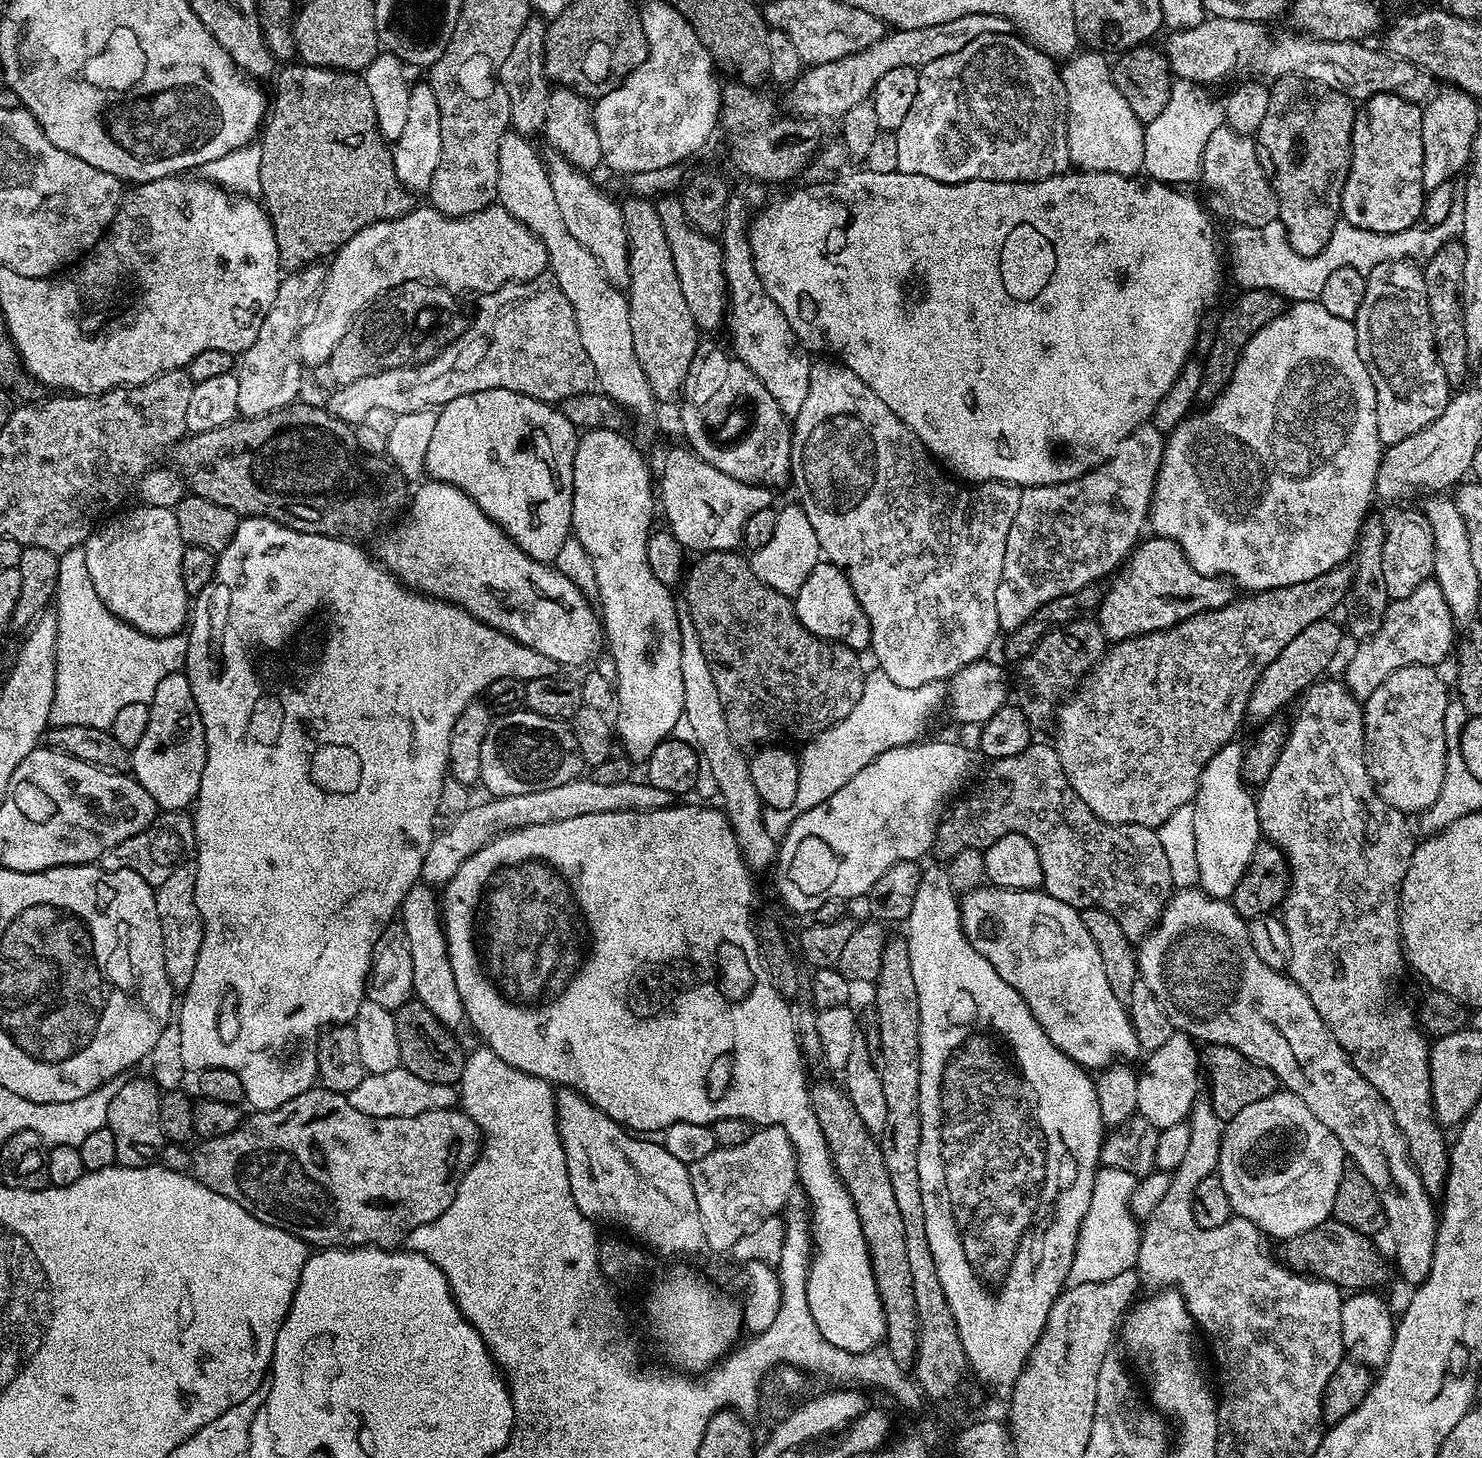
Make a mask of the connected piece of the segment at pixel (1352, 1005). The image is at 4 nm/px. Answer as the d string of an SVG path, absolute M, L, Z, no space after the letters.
M1321 678L1312 684L1308 691L1299 697L1295 705L1296 717L1292 716L1288 737L1285 746L1274 763L1274 770L1270 772L1264 784L1259 785L1256 796L1256 809L1258 810L1258 822L1261 833L1272 843L1284 851L1284 857L1290 865L1290 879L1288 882L1288 894L1282 905L1282 919L1286 926L1286 934L1290 934L1290 950L1288 951L1288 963L1286 975L1288 979L1297 984L1304 991L1306 998L1314 1002L1314 1010L1322 1014L1322 1022L1330 1030L1330 1034L1342 1046L1342 1050L1350 1058L1350 1062L1386 1098L1390 1106L1390 1114L1394 1116L1394 1122L1398 1130L1404 1136L1408 1147L1408 1157L1418 1170L1422 1178L1422 1186L1426 1186L1428 1195L1436 1198L1444 1191L1444 1183L1448 1177L1448 1154L1450 1151L1449 1141L1444 1141L1445 1129L1436 1121L1434 1106L1432 1105L1432 1091L1430 1090L1430 1066L1428 1065L1428 1053L1430 1051L1430 1040L1423 1028L1418 1023L1418 1016L1412 1012L1396 997L1396 979L1406 972L1406 957L1404 954L1404 942L1400 939L1400 887L1406 878L1406 870L1410 866L1410 858L1414 854L1418 843L1417 837L1412 837L1412 828L1408 825L1409 817L1396 808L1389 808L1387 802L1376 793L1376 787L1372 785L1370 774L1366 770L1366 758L1364 757L1364 710L1361 701L1357 700L1348 690L1347 684L1339 679L1328 680Z

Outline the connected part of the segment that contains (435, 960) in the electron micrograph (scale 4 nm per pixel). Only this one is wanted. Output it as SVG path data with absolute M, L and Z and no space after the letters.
M420 882L410 889L400 903L399 923L404 925L404 933L410 942L410 962L414 966L415 999L438 1018L438 1022L449 1030L456 1030L465 1023L462 998L458 998L458 986L454 986L454 970L450 970L448 944L444 940L444 925L438 915L438 896L429 885Z

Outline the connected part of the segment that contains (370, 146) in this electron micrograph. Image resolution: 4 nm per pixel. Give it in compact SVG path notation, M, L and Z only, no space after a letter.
M292 62L281 68L284 69L281 70L280 77L278 77L279 72L275 77L275 80L277 79L276 97L273 100L271 97L270 115L263 125L262 135L258 140L258 147L262 154L259 195L261 197L264 196L262 204L272 221L274 238L278 242L278 254L280 255L281 265L288 270L299 270L307 268L310 264L323 261L323 256L325 258L335 256L336 251L341 246L346 242L350 242L350 238L354 238L354 234L358 234L358 230L366 230L366 226L370 226L374 222L396 220L399 216L405 216L414 207L414 201L412 201L414 196L400 183L396 176L389 145L378 130L378 122L374 114L374 102L370 102L370 90L366 90L366 82L361 73L343 72L337 68L319 68L313 64L303 62Z

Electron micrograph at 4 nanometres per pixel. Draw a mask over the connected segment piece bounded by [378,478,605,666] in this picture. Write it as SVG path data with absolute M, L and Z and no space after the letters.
M428 478L419 487L417 492L415 489L411 493L403 519L379 537L379 563L393 573L404 587L431 596L433 600L446 600L449 605L465 608L475 620L514 638L522 646L530 646L530 650L538 650L538 654L546 654L546 658L558 666L584 664L602 652L605 638L601 617L593 601L583 596L566 574L552 564L530 558L530 554L522 551L500 525L482 511L478 502L458 490L458 486Z

